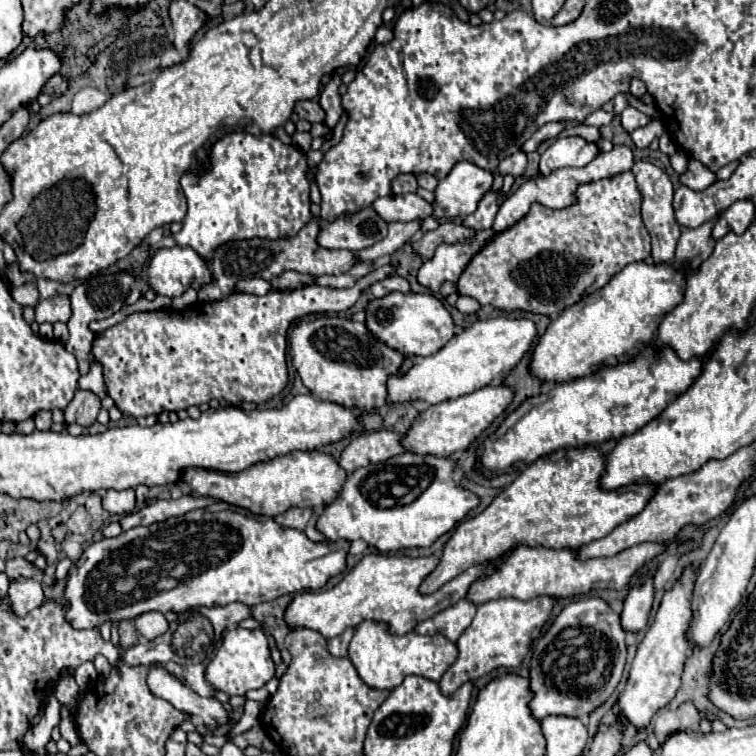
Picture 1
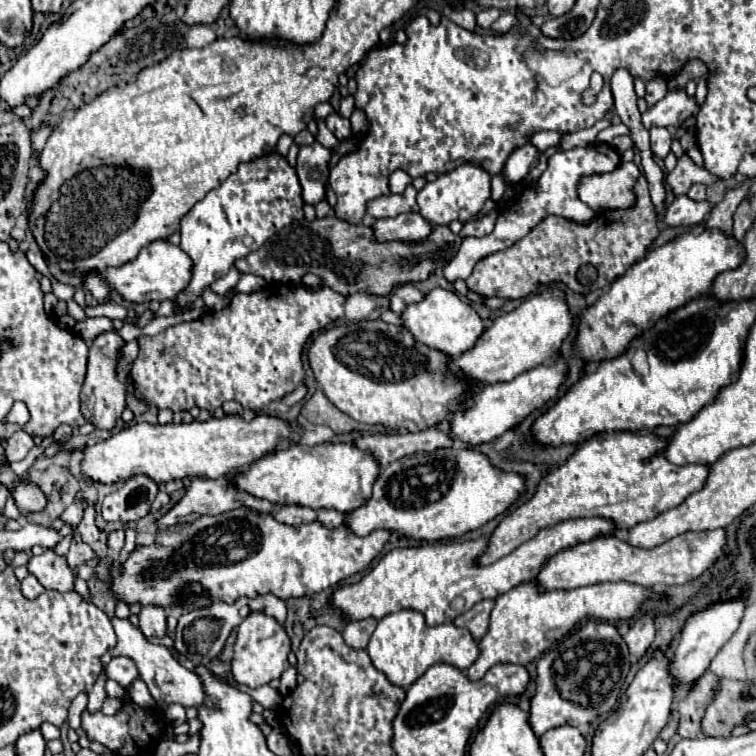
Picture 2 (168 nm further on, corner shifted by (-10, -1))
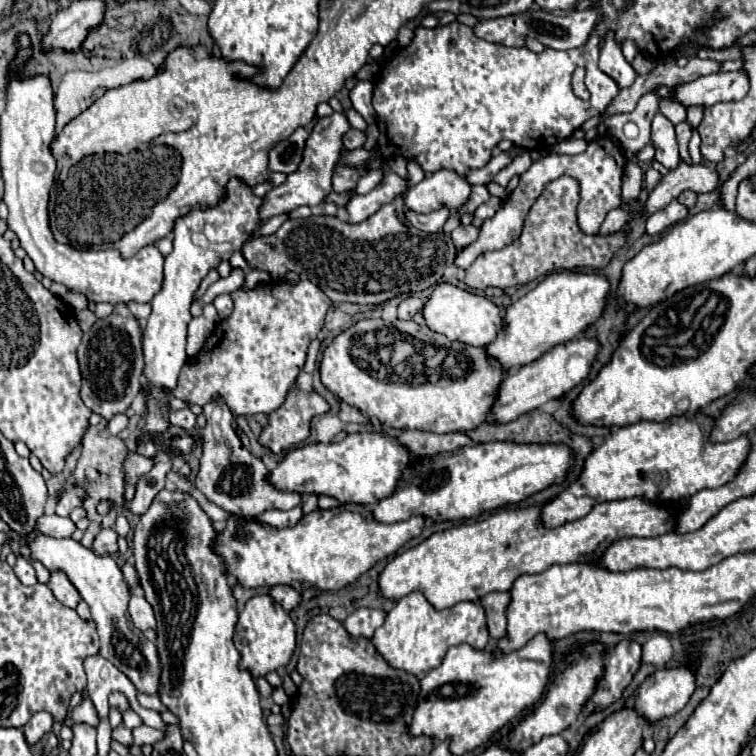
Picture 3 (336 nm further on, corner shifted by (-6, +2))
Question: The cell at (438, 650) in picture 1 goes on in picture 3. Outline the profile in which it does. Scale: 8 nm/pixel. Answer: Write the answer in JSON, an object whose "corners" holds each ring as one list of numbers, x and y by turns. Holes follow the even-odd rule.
{"corners":[[411,593,395,603,371,641,393,669,423,677,427,671,435,669,441,663,449,647,467,643,473,649,485,649,489,643,489,635,483,607,479,607,477,601,467,601,443,611,435,611,421,593]]}

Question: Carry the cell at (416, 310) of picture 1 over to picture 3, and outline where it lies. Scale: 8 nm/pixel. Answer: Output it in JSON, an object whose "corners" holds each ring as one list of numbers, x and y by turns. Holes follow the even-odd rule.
{"corners":[[439,283,433,289,433,295,427,299,423,307,423,319,431,331,441,333,451,341,461,341,473,347,487,347,487,343,495,339,497,331,503,325,501,309,495,303,491,303,483,295,463,291,451,283]]}

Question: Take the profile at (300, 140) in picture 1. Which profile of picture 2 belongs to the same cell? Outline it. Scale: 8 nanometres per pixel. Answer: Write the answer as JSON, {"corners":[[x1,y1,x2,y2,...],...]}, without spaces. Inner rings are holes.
{"corners":[[317,120,318,132,315,136,317,142,326,148,334,148,339,145,339,141,335,138,334,134,327,128,325,120]]}

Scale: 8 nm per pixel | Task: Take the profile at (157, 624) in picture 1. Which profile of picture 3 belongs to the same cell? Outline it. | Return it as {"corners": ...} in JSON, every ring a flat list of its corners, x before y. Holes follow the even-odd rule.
{"corners":[[141,593,131,597,131,601,129,601,129,615,131,615,133,625,137,629,141,629,141,631,147,631,147,629,155,627,153,607,147,603,147,599]]}

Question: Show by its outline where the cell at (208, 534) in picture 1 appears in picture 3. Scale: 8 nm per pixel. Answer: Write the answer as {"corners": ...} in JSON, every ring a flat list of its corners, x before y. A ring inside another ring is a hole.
{"corners":[[317,509,303,515,297,525,285,529,275,529,257,519,229,515,225,529,213,537,211,549,223,559,225,573,245,589,289,585,301,591,303,585,303,589,337,591,351,585,377,561,395,553,405,541,419,535,421,527,423,517,385,525,373,521,371,511,367,509,365,515,347,509]]}

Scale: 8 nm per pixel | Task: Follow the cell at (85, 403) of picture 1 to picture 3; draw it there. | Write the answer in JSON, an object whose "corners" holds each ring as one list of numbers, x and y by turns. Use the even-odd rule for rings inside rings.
{"corners":[[111,313,105,319,97,319,97,323,83,335,83,341,77,351,83,387,81,399,83,403,103,419,111,419,117,413,125,413,131,401,141,391,139,375,143,369,143,349,139,339,139,323,135,317,121,317]]}

